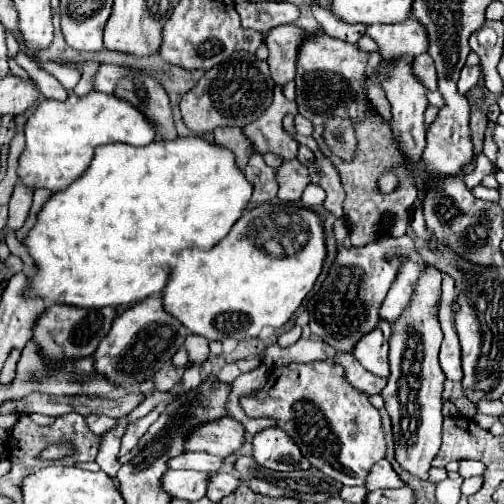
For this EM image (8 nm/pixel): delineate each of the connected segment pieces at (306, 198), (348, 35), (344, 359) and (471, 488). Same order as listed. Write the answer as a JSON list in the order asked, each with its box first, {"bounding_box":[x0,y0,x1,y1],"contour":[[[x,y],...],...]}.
[{"bounding_box":[302,184,324,208],"contour":[[[310,184],[310,186],[304,190],[304,194],[302,194],[302,202],[304,202],[306,206],[310,206],[310,208],[320,206],[320,204],[324,202],[324,190],[322,190],[318,184]]]},{"bounding_box":[311,5,366,44],"contour":[[[313,5],[311,11],[314,18],[320,22],[322,30],[328,36],[334,36],[334,38],[340,38],[344,42],[356,44],[358,38],[366,32],[366,26],[364,24],[348,24],[348,22],[342,22],[332,12],[328,12],[328,8],[324,8],[324,6]]]},{"bounding_box":[332,354,386,396],"contour":[[[336,354],[336,358],[332,360],[334,364],[340,364],[344,368],[344,378],[350,386],[354,386],[356,390],[374,396],[380,394],[382,388],[386,386],[386,380],[380,376],[370,374],[368,370],[364,370],[360,366],[360,362],[356,362],[356,358],[352,354]]]},{"bounding_box":[462,476,482,496],"contour":[[[482,476],[466,478],[462,484],[462,496],[472,496],[476,490],[480,490],[480,486],[482,486]]]}]

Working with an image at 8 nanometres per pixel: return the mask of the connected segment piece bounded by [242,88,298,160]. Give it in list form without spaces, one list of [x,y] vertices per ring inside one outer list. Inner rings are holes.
[[[276,88],[274,100],[268,106],[268,110],[256,122],[242,128],[246,138],[252,142],[254,152],[258,154],[272,152],[276,156],[282,156],[284,160],[296,158],[298,144],[282,128],[282,118],[286,114],[298,114],[296,102],[288,102],[282,94],[282,88]]]

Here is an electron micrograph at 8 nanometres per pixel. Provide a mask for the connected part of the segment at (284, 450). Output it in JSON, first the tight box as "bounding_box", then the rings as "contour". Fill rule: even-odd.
{"bounding_box":[252,428,310,472],"contour":[[[264,428],[252,440],[254,458],[260,466],[280,472],[308,470],[310,462],[300,454],[300,448],[280,428]]]}

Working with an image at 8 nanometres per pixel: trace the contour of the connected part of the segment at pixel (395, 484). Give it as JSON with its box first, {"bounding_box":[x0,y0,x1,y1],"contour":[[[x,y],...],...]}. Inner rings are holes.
{"bounding_box":[368,460,404,490],"contour":[[[380,460],[372,466],[368,474],[368,490],[378,490],[378,488],[402,488],[404,482],[398,478],[398,474],[392,470],[388,460]]]}

